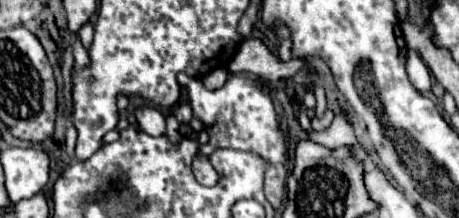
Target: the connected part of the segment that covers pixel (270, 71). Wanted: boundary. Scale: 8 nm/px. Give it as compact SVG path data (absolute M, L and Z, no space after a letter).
M245 39L231 63L227 65L229 73L257 73L259 77L267 81L279 81L293 77L301 67L305 67L305 59L291 59L287 63L281 63L259 39Z

